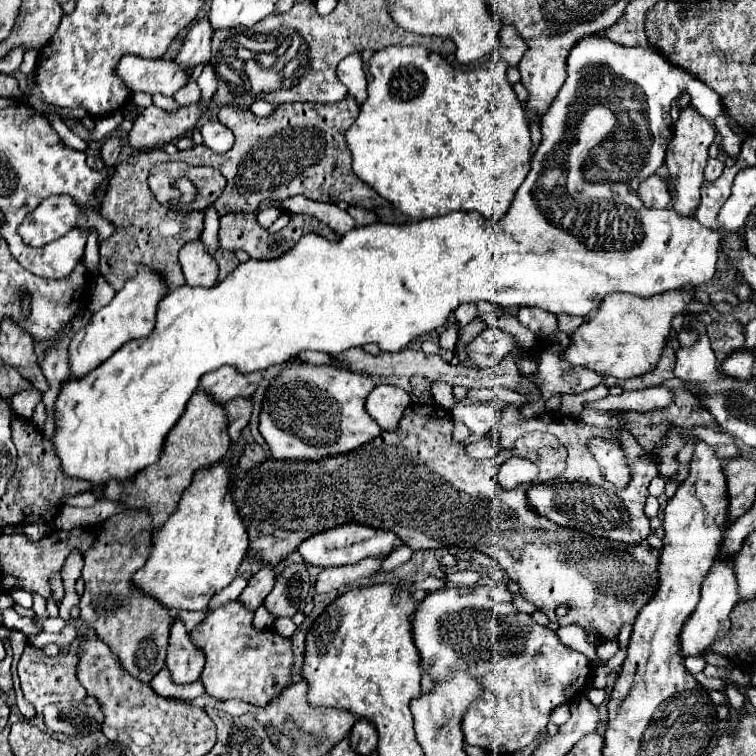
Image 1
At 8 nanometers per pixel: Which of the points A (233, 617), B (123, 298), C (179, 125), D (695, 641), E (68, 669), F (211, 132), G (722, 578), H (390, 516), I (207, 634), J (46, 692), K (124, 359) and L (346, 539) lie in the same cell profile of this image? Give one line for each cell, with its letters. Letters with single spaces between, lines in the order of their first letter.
A I
B
C
D G
E J
F
H
K
L

